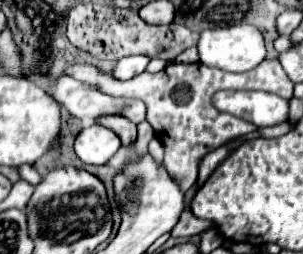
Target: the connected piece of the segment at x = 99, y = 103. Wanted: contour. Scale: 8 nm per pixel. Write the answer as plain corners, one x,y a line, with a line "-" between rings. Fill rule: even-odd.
66,74
50,82
48,94
80,120
96,120
100,114
122,114
130,118
134,124
146,120
144,102
106,96
98,92
94,86
78,82

